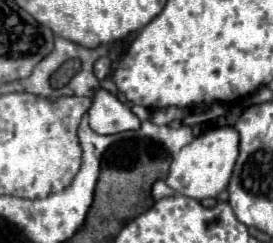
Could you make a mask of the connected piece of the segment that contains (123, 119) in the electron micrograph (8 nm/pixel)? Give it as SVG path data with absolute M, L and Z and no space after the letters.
M104 88L94 90L88 118L96 134L118 134L140 128L140 120L132 114L132 110Z

